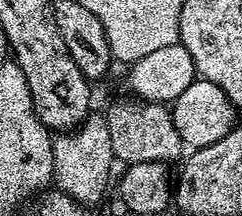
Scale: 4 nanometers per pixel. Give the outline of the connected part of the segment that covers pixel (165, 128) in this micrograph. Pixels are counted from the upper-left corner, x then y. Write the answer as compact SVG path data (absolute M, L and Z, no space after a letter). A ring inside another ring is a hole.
M129 97L122 103L117 103L109 111L109 116L104 117L103 124L109 128L111 133L111 149L113 150L114 160L122 164L130 163L164 163L172 164L172 159L180 160L182 158L183 144L179 133L175 130L175 121L173 120L172 110L164 103L147 103L143 99Z

